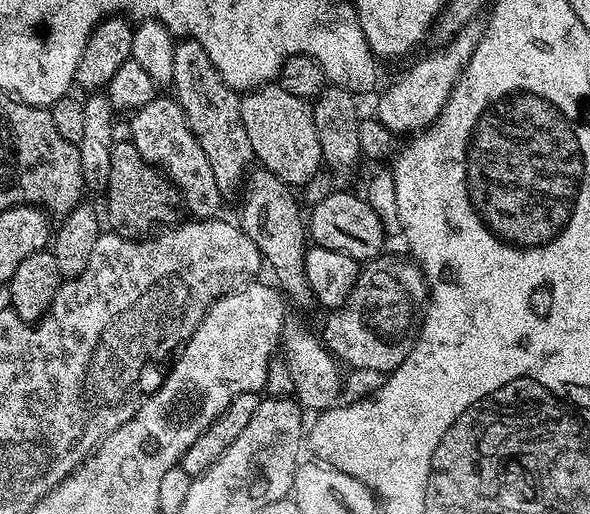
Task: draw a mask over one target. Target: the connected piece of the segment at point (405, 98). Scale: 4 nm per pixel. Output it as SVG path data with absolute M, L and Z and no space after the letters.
M478 22L465 25L457 37L453 37L448 43L436 46L432 55L419 59L396 83L391 83L383 91L373 111L374 118L392 133L398 131L418 132L420 129L430 127L431 122L438 117L445 101L449 101L451 90L459 79L463 67L469 61L477 41L483 36L483 27Z

